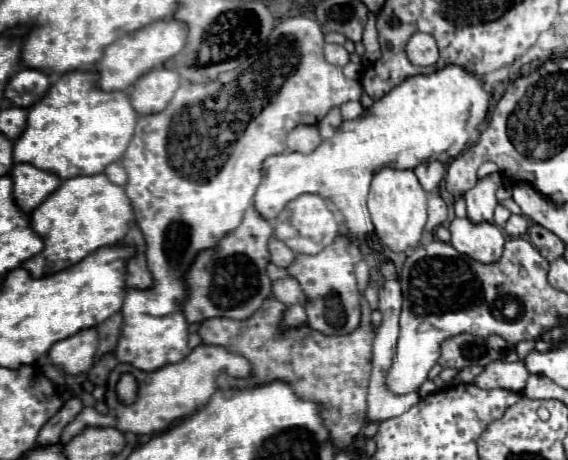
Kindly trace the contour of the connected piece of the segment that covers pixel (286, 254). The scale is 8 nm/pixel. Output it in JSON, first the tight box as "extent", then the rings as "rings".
{"extent":[269,236,295,268],"rings":[[[275,236],[269,238],[269,254],[271,254],[271,262],[281,266],[281,268],[287,268],[293,260],[295,260],[295,252],[289,250],[283,242],[279,242]]]}

